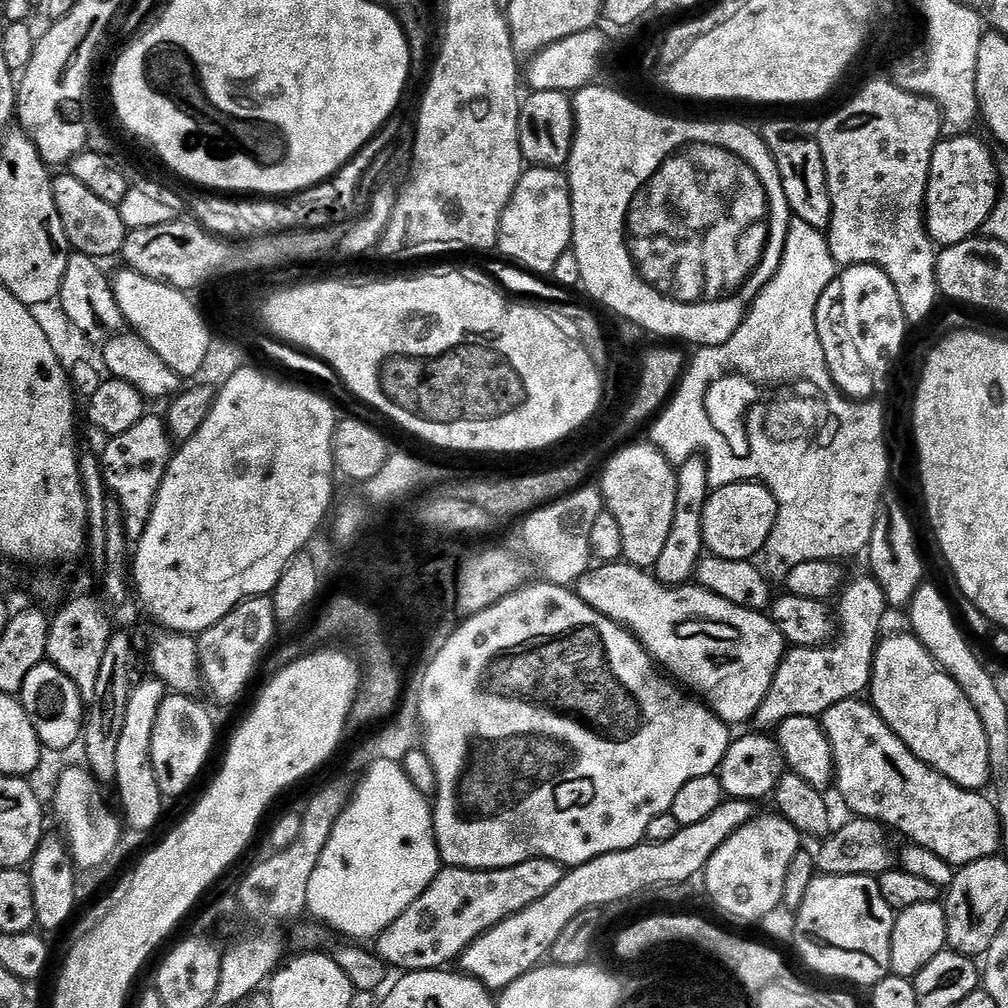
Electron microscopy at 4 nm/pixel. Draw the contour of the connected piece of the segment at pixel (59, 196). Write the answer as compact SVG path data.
M68 172L53 177L52 193L55 208L58 210L59 218L62 219L63 229L66 230L68 245L75 253L103 260L102 258L119 255L123 251L128 229L115 205L95 197L82 182L78 182Z

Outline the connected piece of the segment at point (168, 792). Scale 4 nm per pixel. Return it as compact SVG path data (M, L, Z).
M175 694L165 695L160 708L168 714L158 714L158 732L152 732L150 758L158 786L165 798L180 796L200 776L208 755L212 752L212 743L216 740L216 728L212 725L212 716L199 704L199 699Z

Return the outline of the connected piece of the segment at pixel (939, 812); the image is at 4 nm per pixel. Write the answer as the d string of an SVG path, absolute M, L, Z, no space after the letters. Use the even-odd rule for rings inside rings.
M863 699L843 700L826 710L822 717L824 733L832 747L836 759L835 787L840 787L840 796L850 811L865 820L875 820L889 829L901 832L911 843L922 846L947 864L963 866L990 859L1000 852L1000 815L996 813L995 803L980 792L960 788L941 772L936 772L929 764L923 764L902 741L886 726L871 703Z

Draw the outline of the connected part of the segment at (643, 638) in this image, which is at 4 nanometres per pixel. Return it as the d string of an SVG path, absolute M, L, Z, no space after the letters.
M627 562L593 567L575 582L574 591L598 615L627 628L661 669L669 668L673 672L671 675L685 689L693 688L688 690L729 726L740 724L743 720L751 721L755 717L786 655L783 634L764 612L751 612L749 608L734 606L726 602L726 598L718 598L699 586L667 586L660 583L655 575Z

